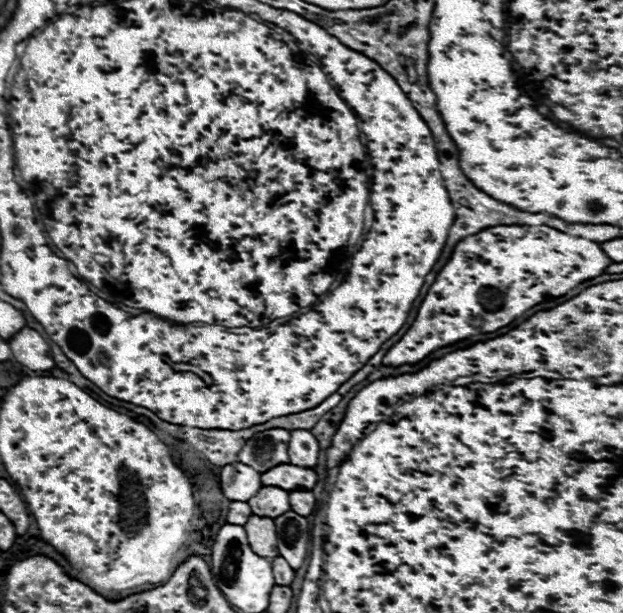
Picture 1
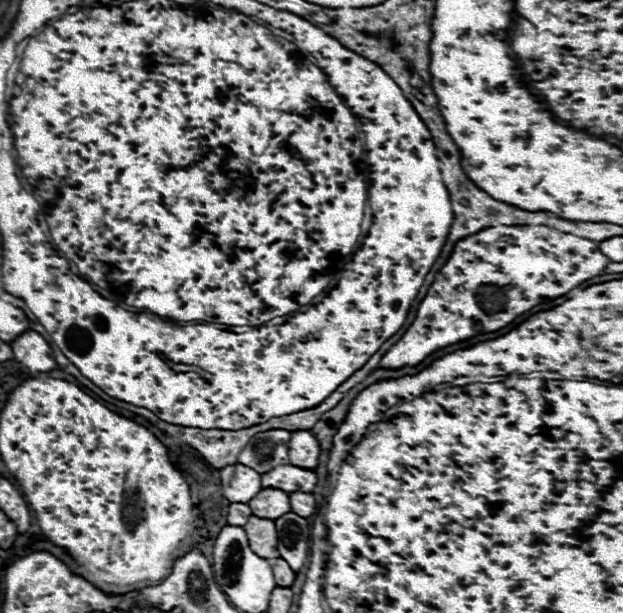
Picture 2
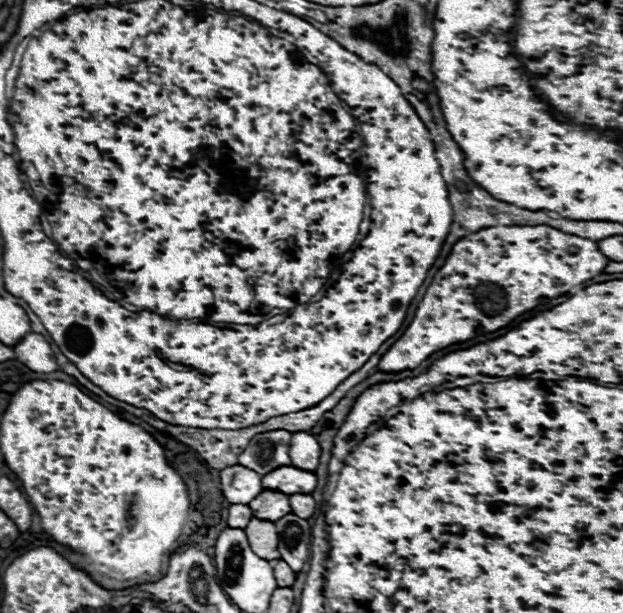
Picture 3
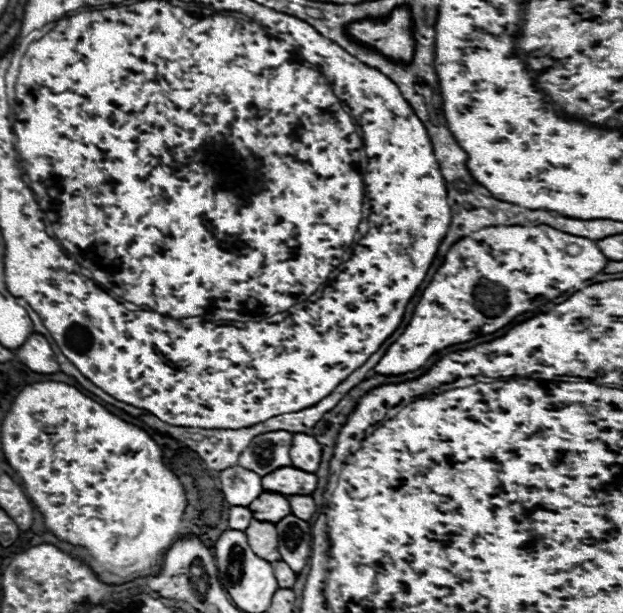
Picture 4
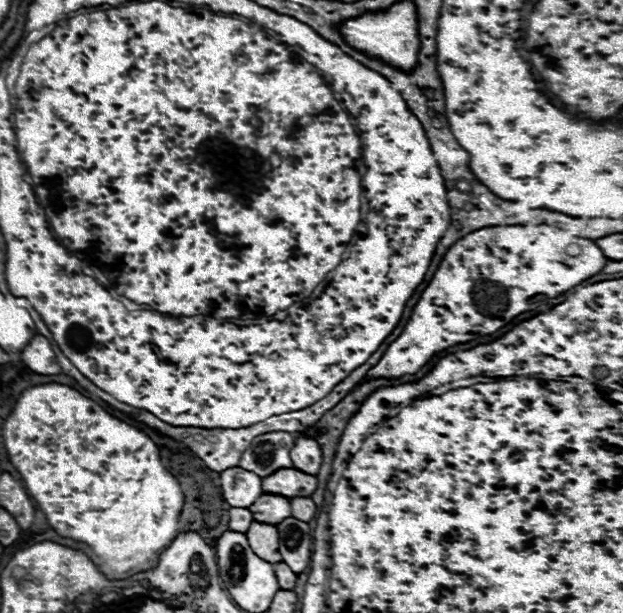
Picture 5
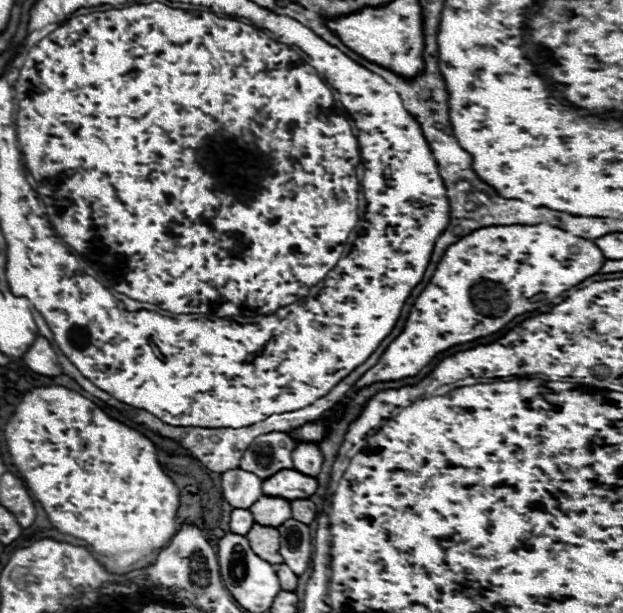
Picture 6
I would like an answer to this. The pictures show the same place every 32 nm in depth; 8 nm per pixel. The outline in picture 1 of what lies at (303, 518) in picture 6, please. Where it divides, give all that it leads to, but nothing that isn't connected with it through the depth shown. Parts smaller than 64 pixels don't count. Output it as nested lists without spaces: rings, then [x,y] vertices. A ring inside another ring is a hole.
[[[298,490],[298,492],[290,492],[290,506],[296,514],[302,514],[304,518],[310,516],[314,512],[314,494],[312,492],[304,492],[304,490]]]

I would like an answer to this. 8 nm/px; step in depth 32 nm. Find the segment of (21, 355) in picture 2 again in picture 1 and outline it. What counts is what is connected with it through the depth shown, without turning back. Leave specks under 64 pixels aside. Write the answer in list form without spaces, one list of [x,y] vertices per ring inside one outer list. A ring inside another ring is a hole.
[[[32,328],[20,330],[14,338],[10,338],[10,348],[14,358],[30,370],[52,370],[56,362],[50,356],[50,346],[46,340]]]

